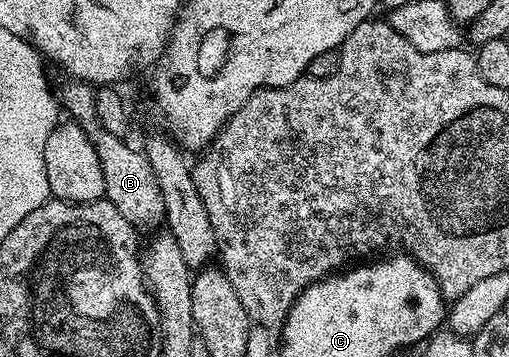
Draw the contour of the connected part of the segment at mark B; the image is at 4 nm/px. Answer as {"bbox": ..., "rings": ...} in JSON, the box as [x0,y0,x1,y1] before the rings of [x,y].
{"bbox":[58,81,165,229],"rings":[[[68,81],[61,91],[58,99],[63,110],[68,111],[73,120],[80,124],[81,129],[88,135],[98,153],[98,159],[104,173],[104,198],[130,221],[130,225],[137,229],[143,227],[156,227],[165,222],[164,202],[162,193],[158,189],[158,181],[154,177],[154,169],[150,169],[150,161],[143,150],[127,147],[125,140],[119,135],[110,133],[100,124],[100,117],[96,113],[96,92],[93,84],[79,81]]]}

